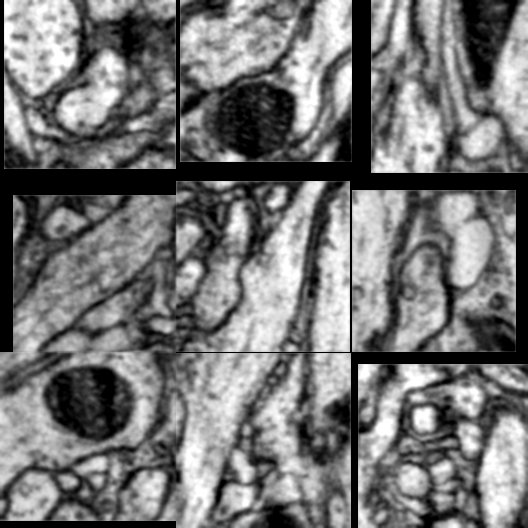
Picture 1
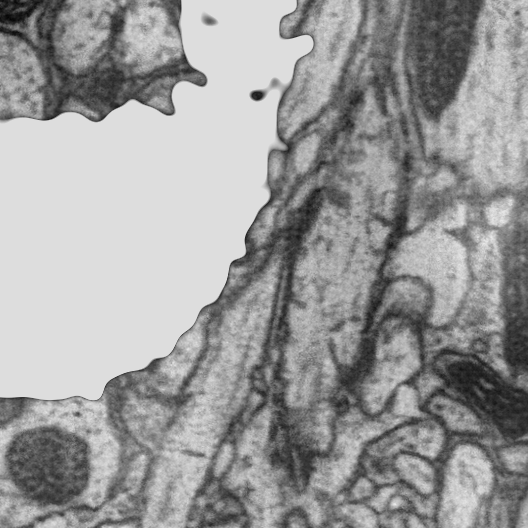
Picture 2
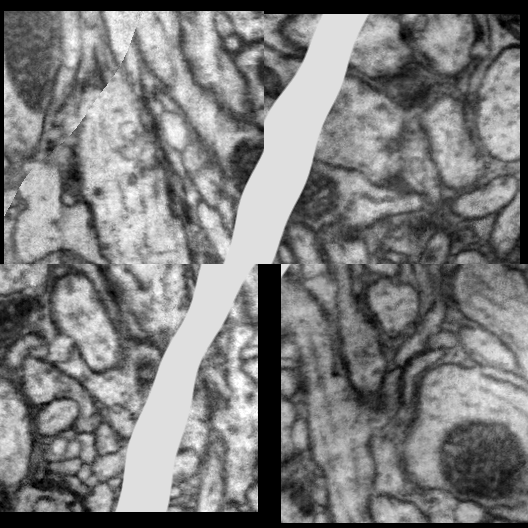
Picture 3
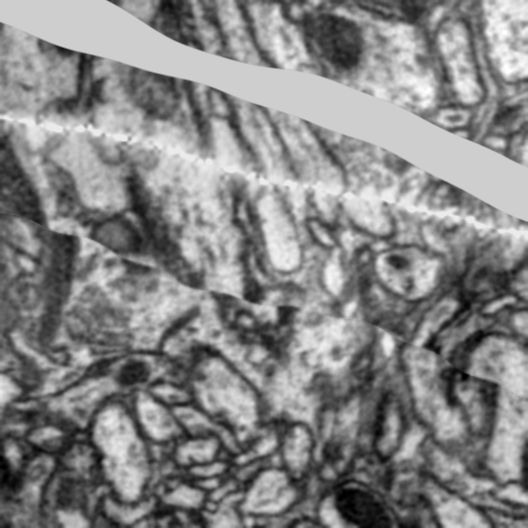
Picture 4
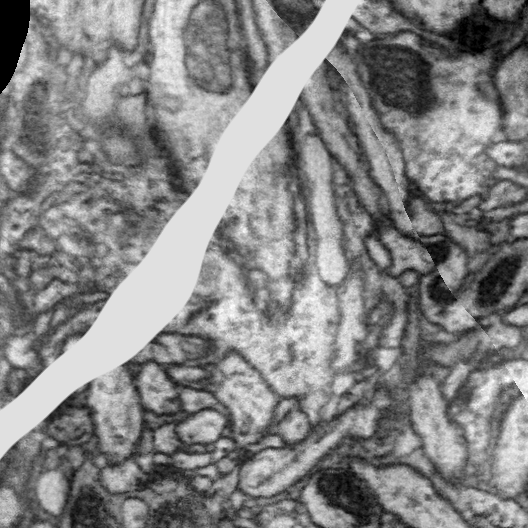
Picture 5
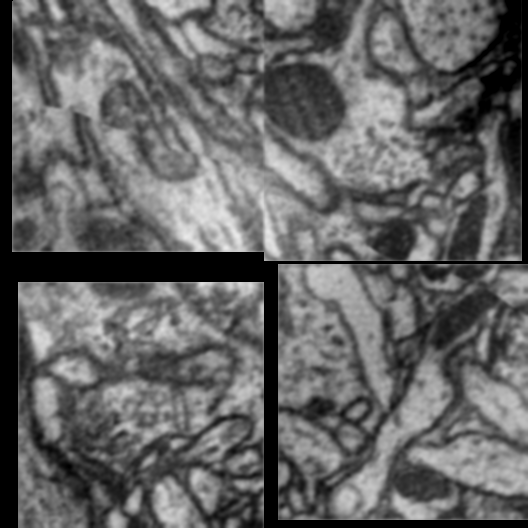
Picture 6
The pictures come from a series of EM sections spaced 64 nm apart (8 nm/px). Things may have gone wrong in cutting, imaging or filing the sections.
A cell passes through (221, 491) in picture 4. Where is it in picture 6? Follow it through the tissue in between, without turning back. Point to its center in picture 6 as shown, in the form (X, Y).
(316, 455)

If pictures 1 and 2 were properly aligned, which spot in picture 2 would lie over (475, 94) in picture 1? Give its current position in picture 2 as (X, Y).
(425, 155)

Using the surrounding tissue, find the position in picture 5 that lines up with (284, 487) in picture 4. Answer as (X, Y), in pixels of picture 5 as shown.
(275, 470)

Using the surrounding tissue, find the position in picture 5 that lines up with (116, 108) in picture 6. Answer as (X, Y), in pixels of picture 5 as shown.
(198, 19)

